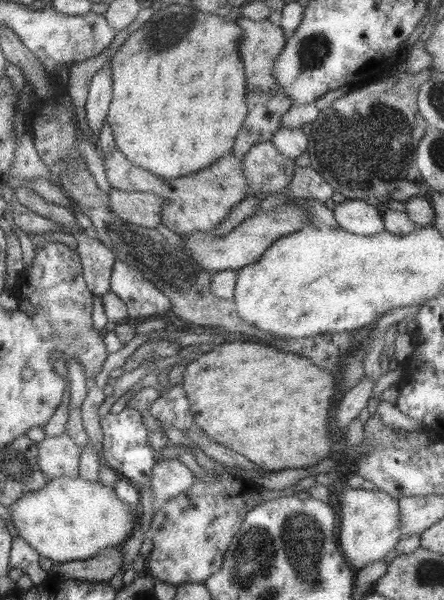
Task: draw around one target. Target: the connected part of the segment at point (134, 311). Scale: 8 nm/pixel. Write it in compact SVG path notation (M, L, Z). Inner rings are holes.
M117 260L113 264L113 271L110 277L110 291L118 295L128 307L129 318L169 316L174 319L172 313L172 302L160 289L157 289L153 282L149 281L140 270L128 265L128 262Z

